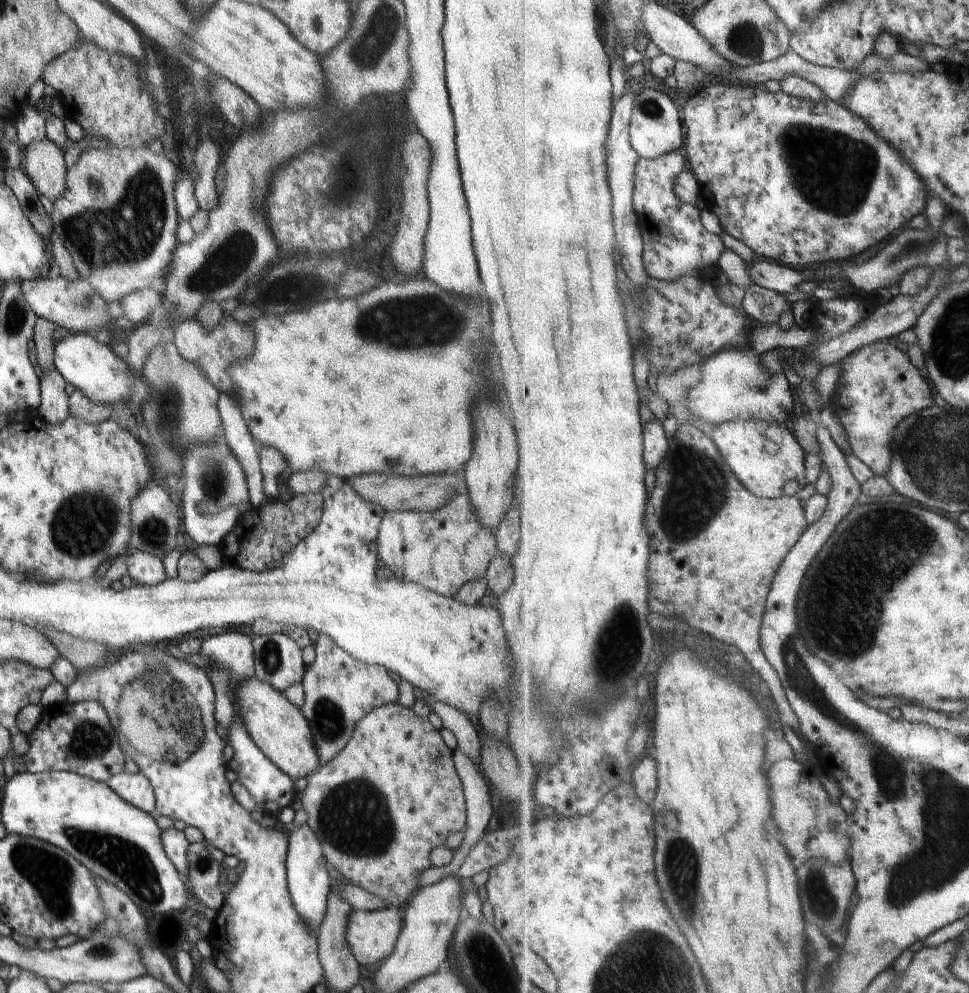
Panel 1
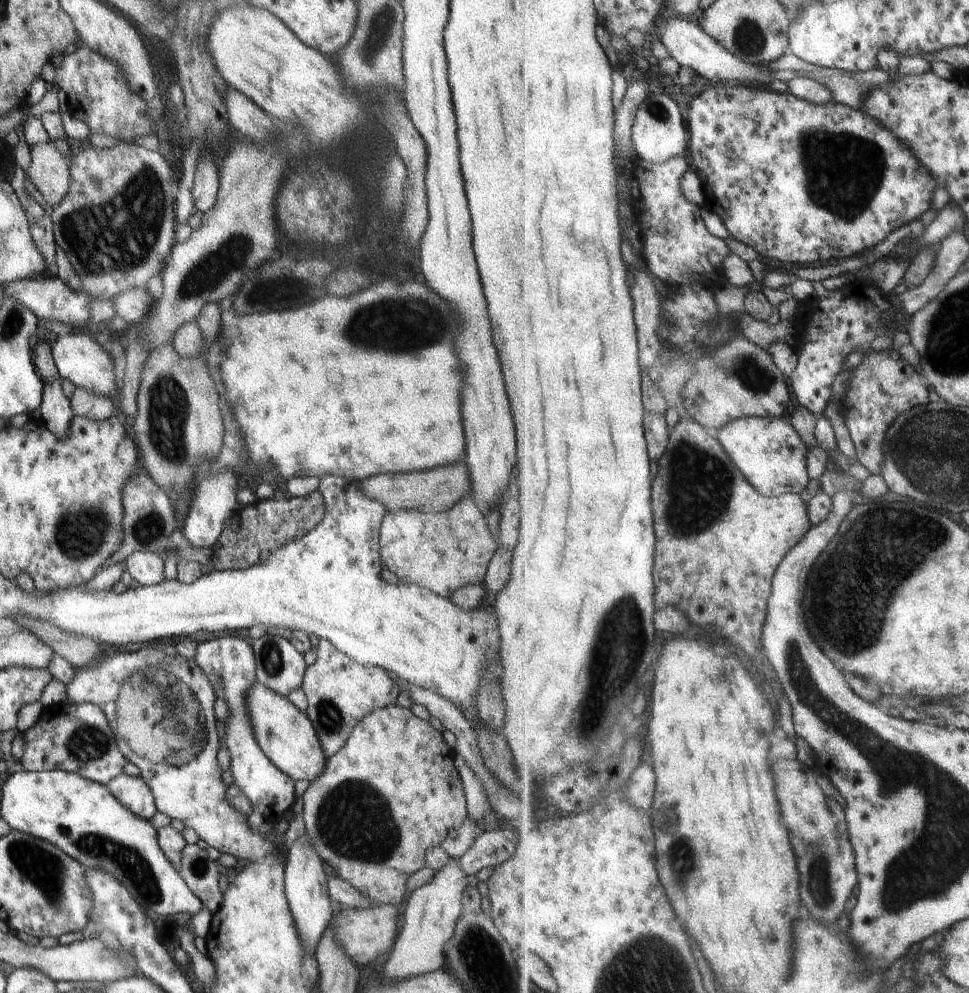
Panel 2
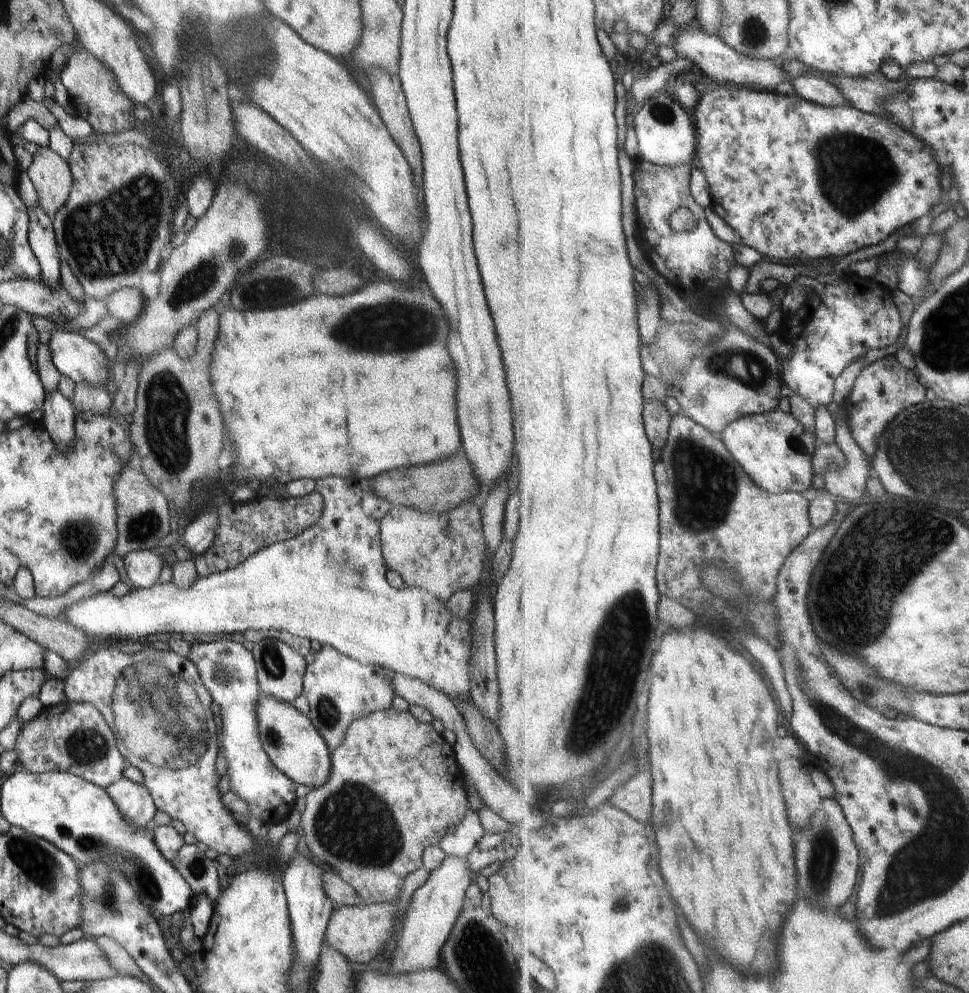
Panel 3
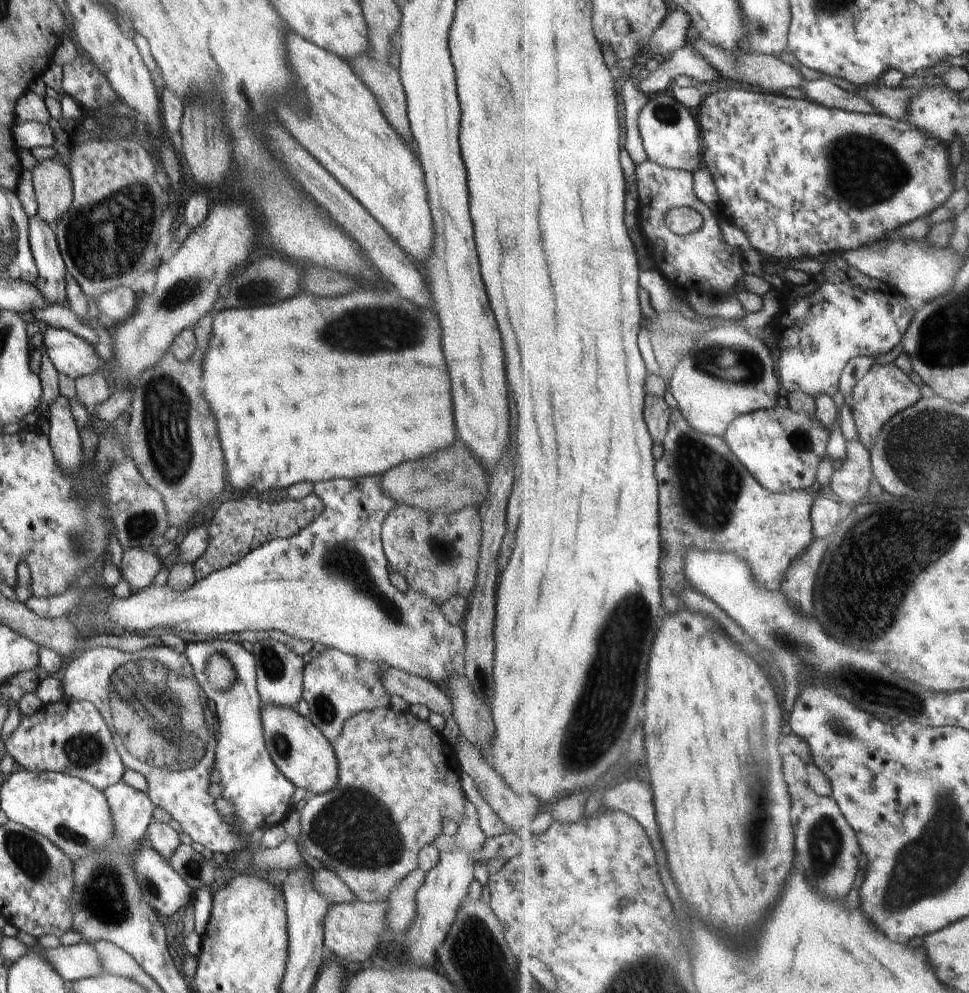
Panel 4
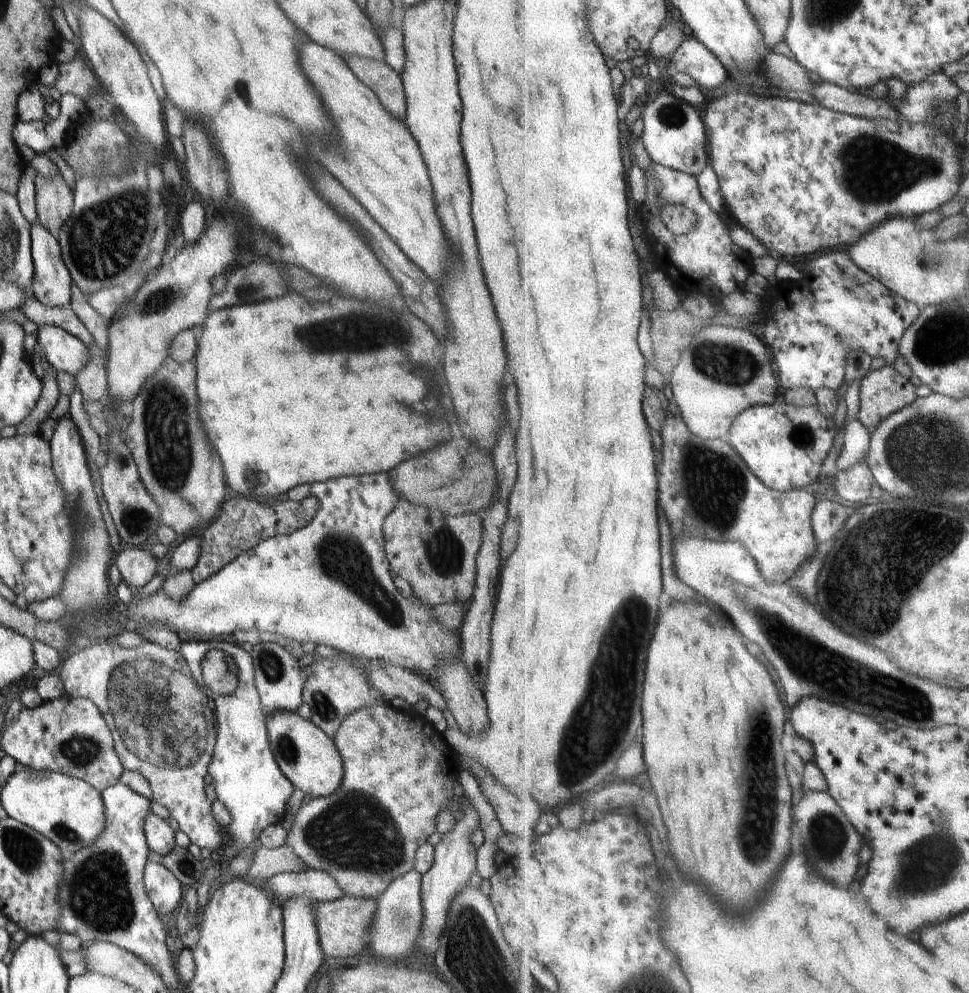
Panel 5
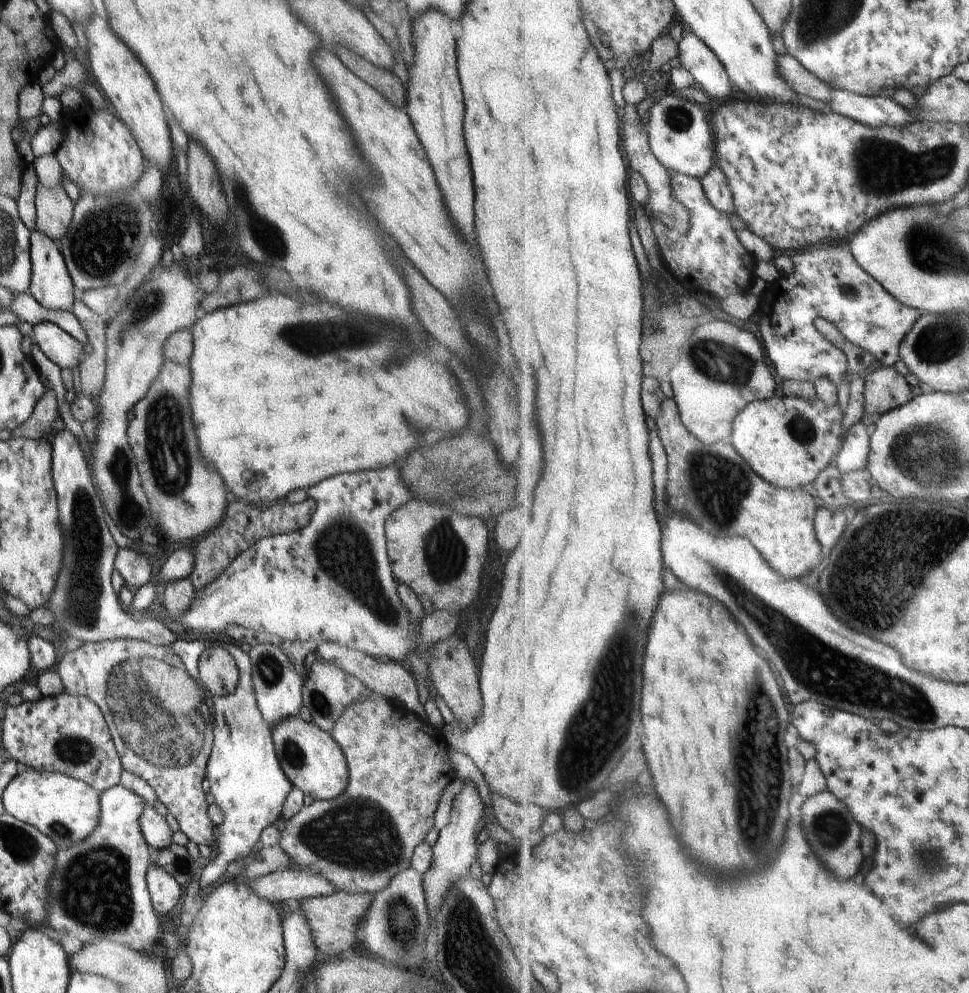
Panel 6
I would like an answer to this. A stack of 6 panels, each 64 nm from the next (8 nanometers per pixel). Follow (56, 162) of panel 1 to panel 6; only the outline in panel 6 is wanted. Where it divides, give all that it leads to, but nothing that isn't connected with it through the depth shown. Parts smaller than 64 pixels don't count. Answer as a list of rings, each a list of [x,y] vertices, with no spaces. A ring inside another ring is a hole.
[[[38,181],[35,195],[37,221],[35,228],[41,230],[54,242],[65,235],[73,217],[73,202],[64,191],[62,184],[52,189]]]

